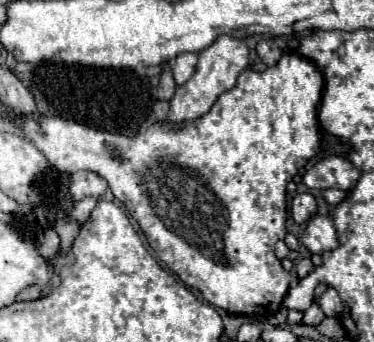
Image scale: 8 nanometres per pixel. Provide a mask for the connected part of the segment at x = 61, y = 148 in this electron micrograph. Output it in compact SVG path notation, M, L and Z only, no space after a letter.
M288 52L282 54L276 66L264 72L244 70L236 86L224 92L208 114L178 130L162 122L152 126L146 134L126 138L124 134L100 132L58 116L42 116L40 122L26 120L22 130L54 168L66 174L78 170L100 174L116 200L122 202L140 224L148 244L158 252L158 258L186 286L200 290L204 300L230 314L258 316L260 310L260 316L268 320L280 310L284 294L290 290L292 276L282 268L280 260L274 258L274 244L286 236L286 184L306 166L308 158L320 152L316 108L322 98L322 86L324 80L320 70L306 58Z

